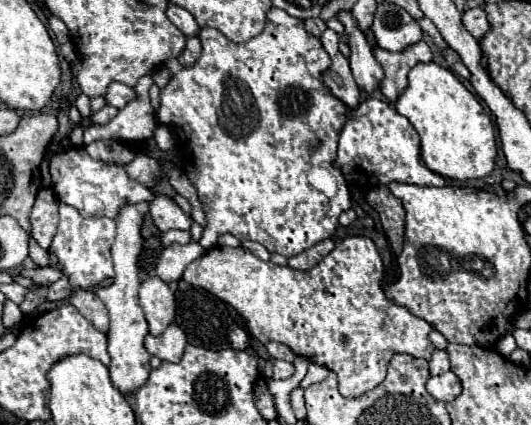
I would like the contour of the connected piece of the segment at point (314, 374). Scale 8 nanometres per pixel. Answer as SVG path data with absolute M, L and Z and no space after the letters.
M310 361L310 363L308 363L308 373L306 373L306 377L300 381L300 387L306 389L306 387L312 385L312 383L320 383L322 379L328 377L328 373L330 373L330 371L328 371L324 365L318 365L318 363Z

